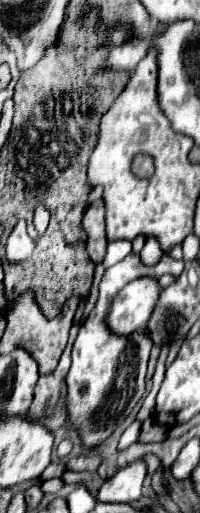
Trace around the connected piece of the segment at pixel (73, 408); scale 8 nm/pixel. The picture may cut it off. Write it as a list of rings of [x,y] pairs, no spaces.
[[[131,252],[125,260],[121,260],[103,274],[97,304],[87,320],[79,326],[79,334],[71,353],[71,370],[67,374],[67,412],[71,418],[71,426],[79,428],[81,438],[87,446],[99,448],[101,444],[105,444],[117,424],[131,412],[131,408],[145,392],[145,370],[153,342],[147,330],[119,336],[111,328],[107,328],[105,316],[111,308],[115,294],[139,276],[179,276],[183,272],[183,266],[183,260],[175,260],[169,254],[163,254],[155,266],[147,266],[141,262],[139,254]]]

